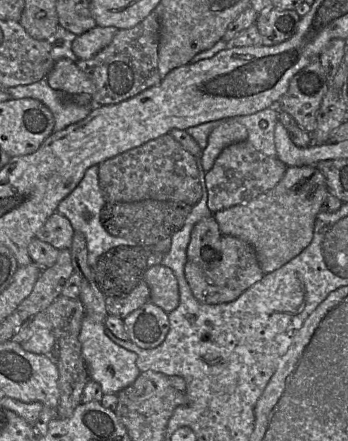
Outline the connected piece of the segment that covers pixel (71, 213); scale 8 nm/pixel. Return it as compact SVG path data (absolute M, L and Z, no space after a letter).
M98 165L89 167L79 184L69 195L60 201L56 210L70 221L74 231L79 231L85 236L90 268L95 265L96 260L102 254L113 247L142 247L137 246L137 242L132 239L116 237L110 234L101 223L100 213L106 201L99 186L98 172Z

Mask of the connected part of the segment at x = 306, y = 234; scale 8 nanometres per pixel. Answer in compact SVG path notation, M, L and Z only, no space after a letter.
M316 166L288 167L280 182L257 198L213 213L222 235L233 236L250 244L262 271L269 274L300 254L312 241L315 220L329 194L324 175Z

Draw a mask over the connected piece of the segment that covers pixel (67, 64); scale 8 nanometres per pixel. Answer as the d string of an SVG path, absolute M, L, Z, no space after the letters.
M67 58L56 61L46 78L51 88L70 95L80 93L93 95L96 91L93 81L75 62Z

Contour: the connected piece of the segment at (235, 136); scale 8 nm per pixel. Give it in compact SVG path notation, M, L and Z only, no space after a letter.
M223 118L221 120L224 122L210 133L208 145L202 151L202 165L206 172L213 168L217 157L224 148L248 139L248 131L244 125L234 118Z

